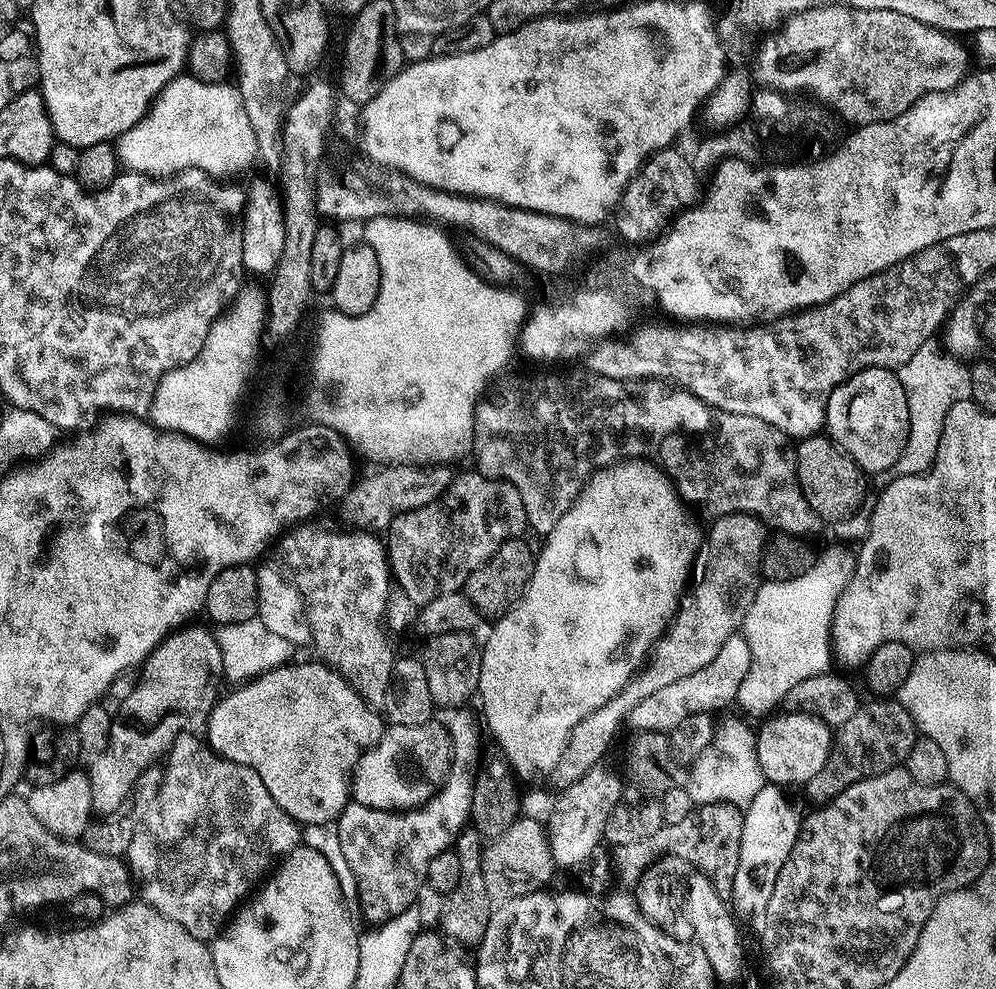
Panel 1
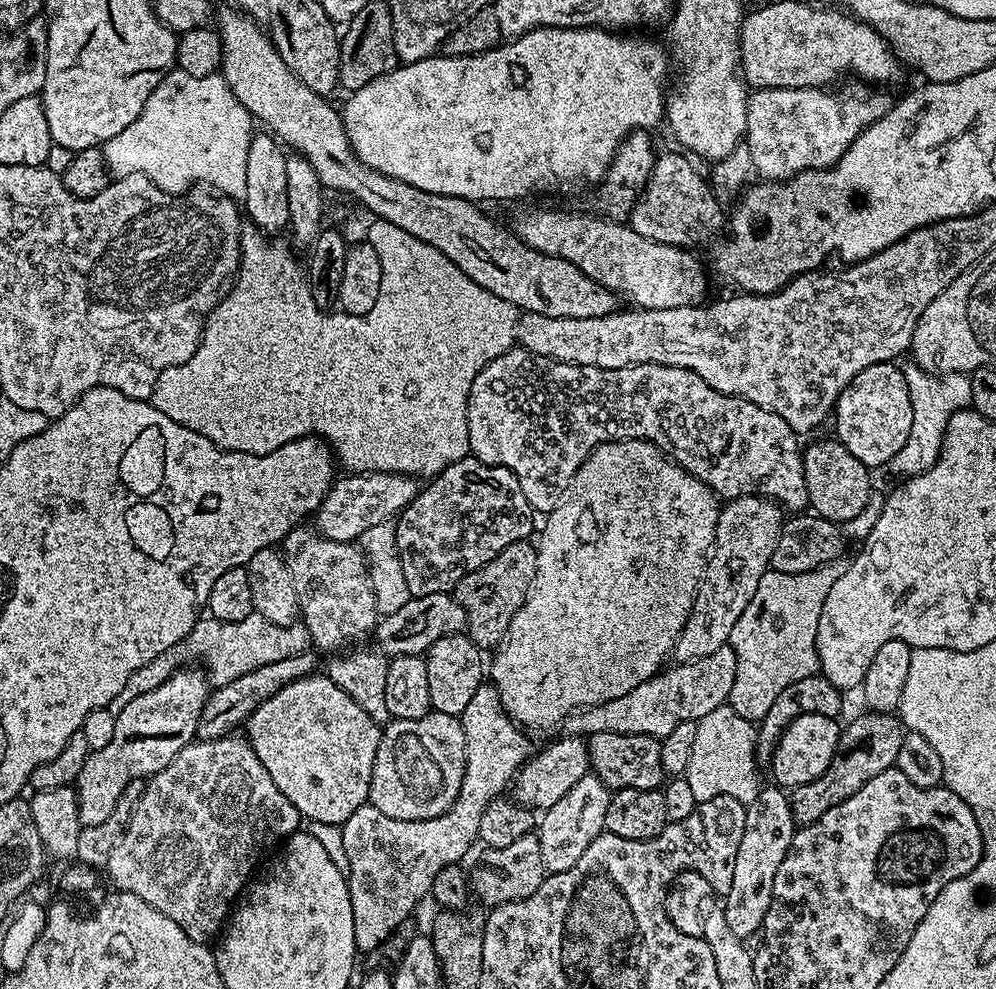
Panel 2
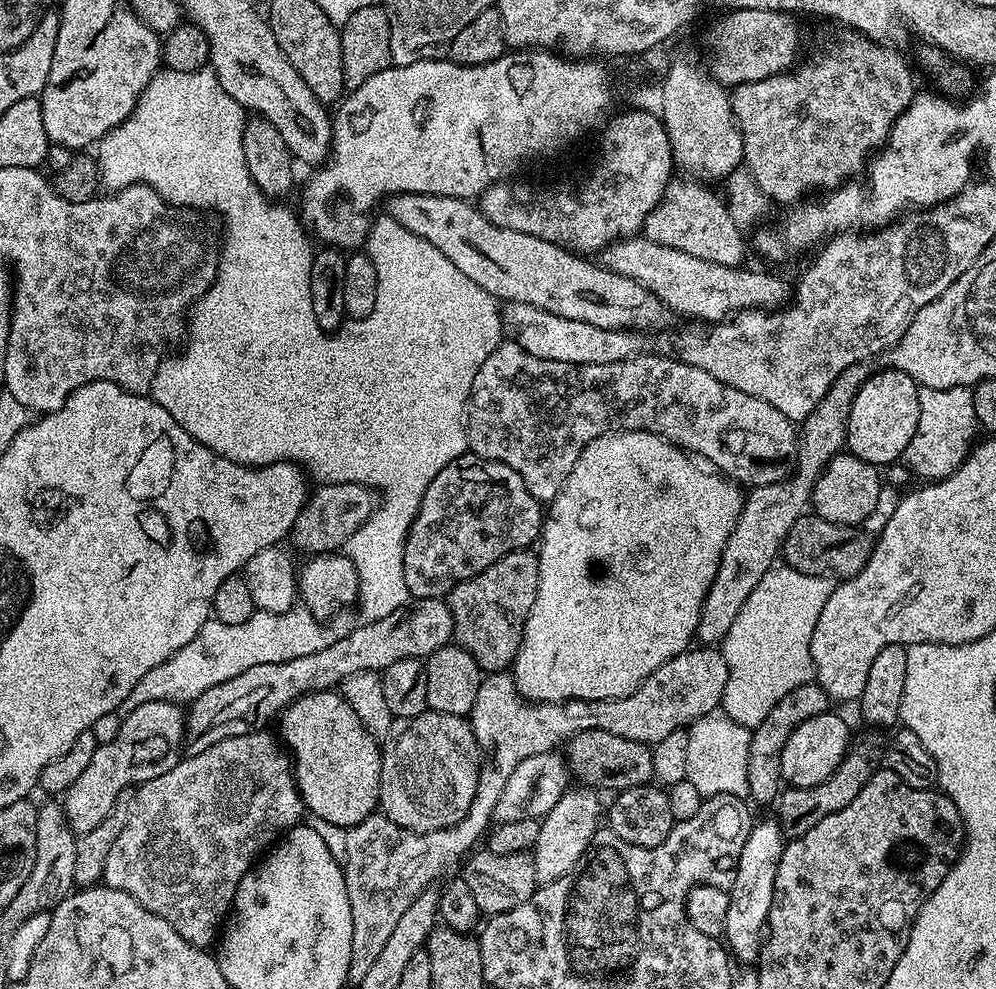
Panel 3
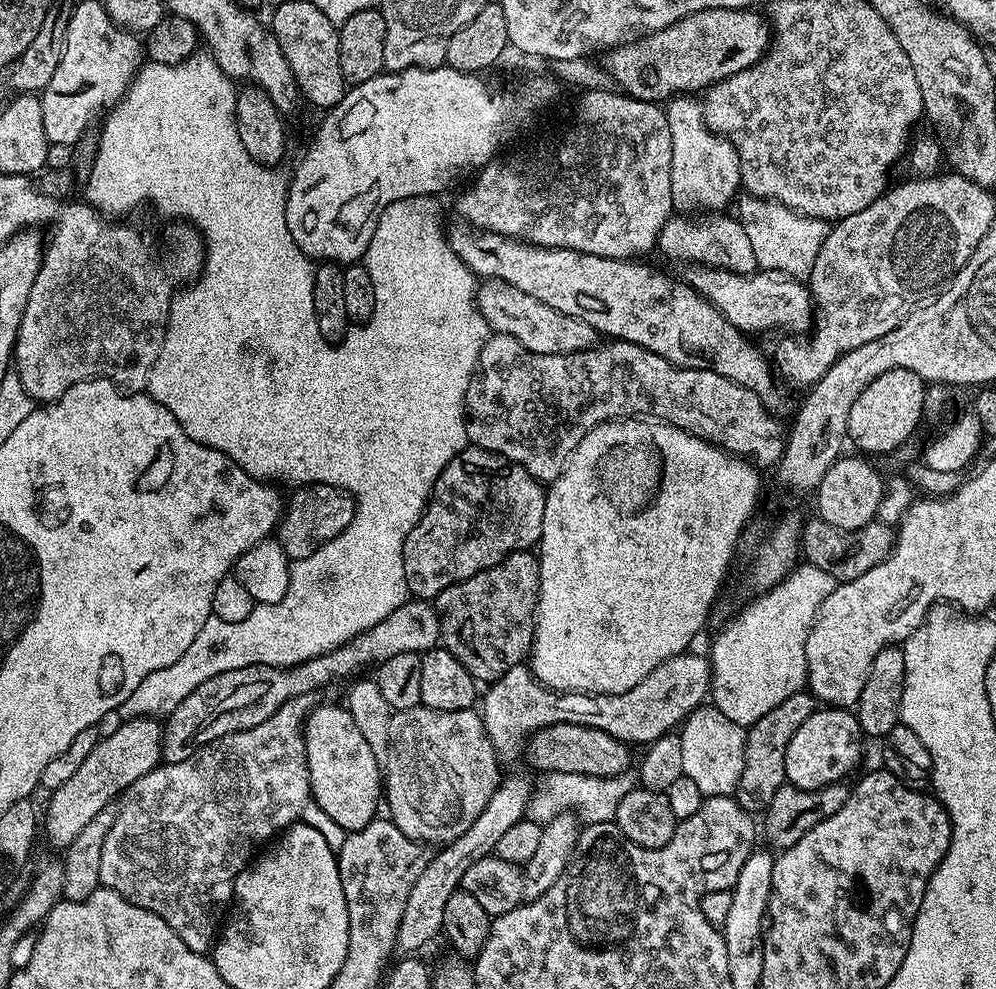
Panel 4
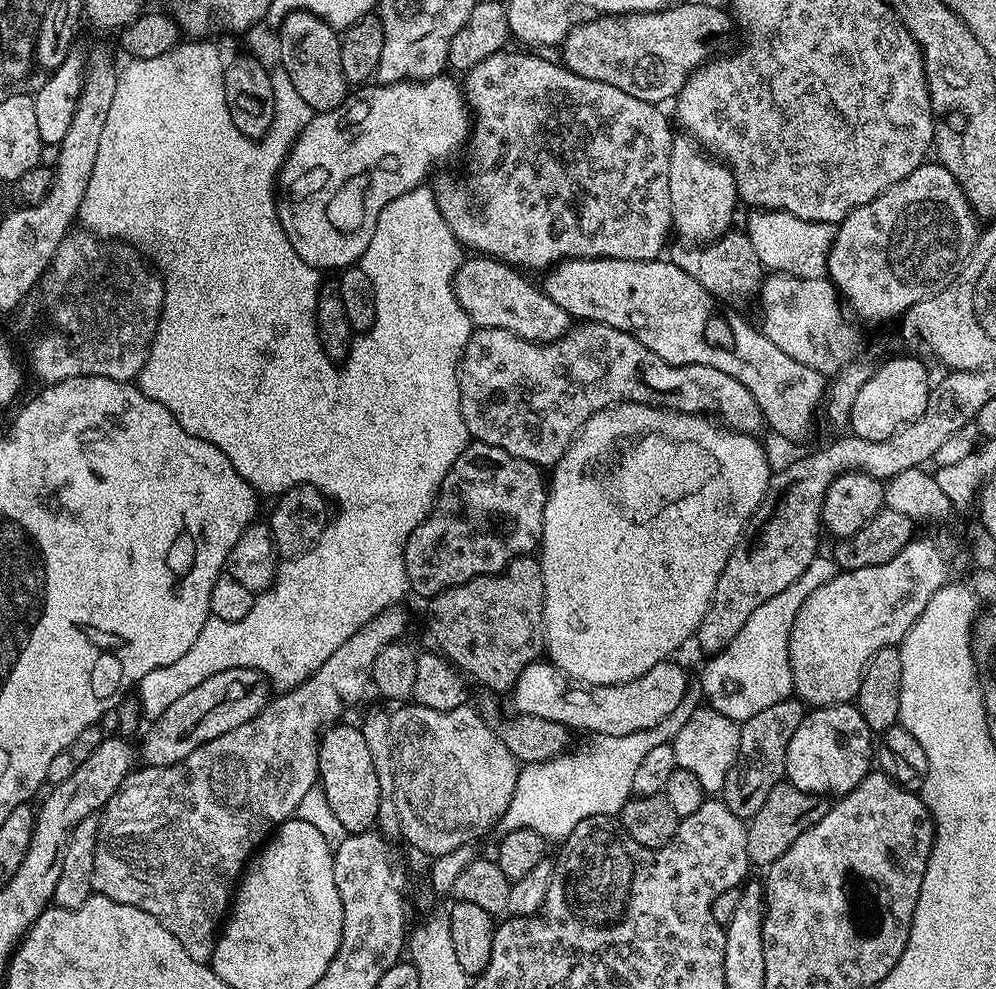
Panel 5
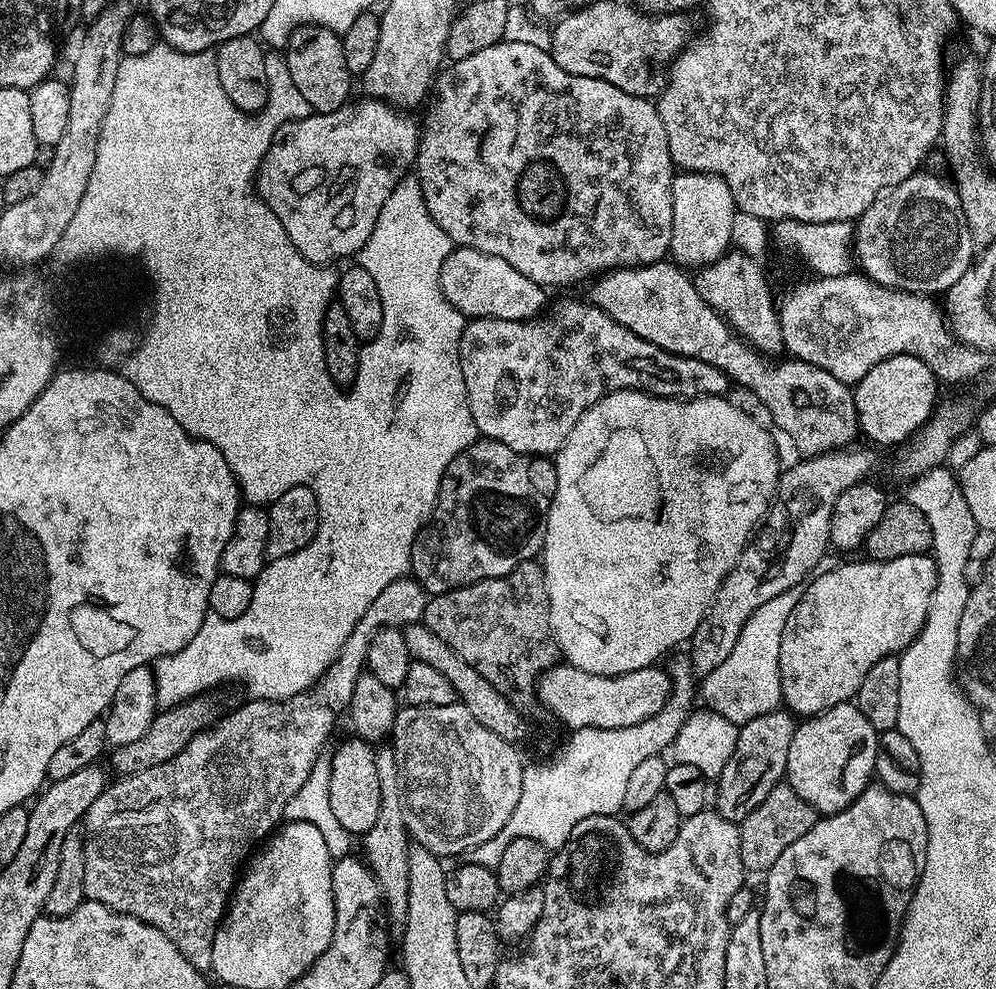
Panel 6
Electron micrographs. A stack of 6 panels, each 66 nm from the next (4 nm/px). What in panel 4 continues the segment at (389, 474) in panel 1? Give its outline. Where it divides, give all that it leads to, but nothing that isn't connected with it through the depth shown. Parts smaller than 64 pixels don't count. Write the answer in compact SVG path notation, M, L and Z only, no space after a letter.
M306 484L295 489L292 501L287 501L278 525L278 539L289 561L310 558L322 545L338 538L356 513L356 501L348 492L325 484Z

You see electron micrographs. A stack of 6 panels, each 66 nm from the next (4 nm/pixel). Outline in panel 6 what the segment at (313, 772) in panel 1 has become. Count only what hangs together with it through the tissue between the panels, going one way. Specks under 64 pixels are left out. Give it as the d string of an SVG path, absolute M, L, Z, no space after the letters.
M351 738L344 740L330 756L330 810L334 810L334 818L342 822L346 831L363 834L374 826L378 818L378 802L382 802L380 779L376 765L376 748L367 740Z

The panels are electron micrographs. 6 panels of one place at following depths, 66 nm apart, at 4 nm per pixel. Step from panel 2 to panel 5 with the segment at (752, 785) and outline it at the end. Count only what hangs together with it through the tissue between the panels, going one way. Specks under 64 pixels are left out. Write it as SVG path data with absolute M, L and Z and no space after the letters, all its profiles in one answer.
M697 706L690 718L686 718L686 726L678 730L671 745L676 755L677 768L690 770L690 774L694 774L698 782L702 782L705 793L720 794L724 791L724 784L728 780L728 775L732 773L740 753L740 724L726 718L726 714L718 710Z

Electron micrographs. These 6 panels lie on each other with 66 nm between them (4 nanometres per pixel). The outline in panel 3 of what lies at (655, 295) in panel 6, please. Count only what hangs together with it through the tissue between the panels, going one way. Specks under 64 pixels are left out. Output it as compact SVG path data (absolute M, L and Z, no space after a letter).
M400 192L396 196L387 197L387 204L387 216L394 218L394 222L406 226L410 234L418 234L418 238L428 240L430 246L434 246L434 250L442 250L442 254L446 254L446 258L450 258L450 262L454 262L454 266L458 266L458 270L462 270L462 274L466 274L470 282L482 286L482 290L496 297L497 301L526 302L530 306L550 310L550 314L559 314L562 318L578 322L590 322L590 326L602 326L606 330L645 330L644 328L658 327L664 320L664 303L653 292L646 290L646 286L634 282L634 278L614 274L595 259L585 258L549 240L534 238L518 230L494 226L494 222L490 222L490 218L483 216L479 207L468 200L460 200L457 196Z

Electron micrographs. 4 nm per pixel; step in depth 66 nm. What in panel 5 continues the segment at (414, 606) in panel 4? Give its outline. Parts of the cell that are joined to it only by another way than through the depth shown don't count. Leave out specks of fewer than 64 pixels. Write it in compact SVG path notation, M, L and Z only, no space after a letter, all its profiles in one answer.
M231 668L206 678L206 682L194 686L194 690L186 690L186 694L182 694L182 698L178 698L174 706L170 706L160 716L155 717L153 724L156 725L145 734L144 745L139 745L139 759L149 768L165 768L190 758L190 754L194 754L198 746L253 720L269 704L268 688L270 689L268 677L253 668Z

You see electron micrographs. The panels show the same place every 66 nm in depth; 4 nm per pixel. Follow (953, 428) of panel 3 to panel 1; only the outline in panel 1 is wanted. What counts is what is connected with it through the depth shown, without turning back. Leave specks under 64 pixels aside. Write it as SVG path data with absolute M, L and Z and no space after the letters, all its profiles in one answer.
M931 343L922 345L910 358L910 362L906 362L898 370L900 381L906 390L906 406L910 406L910 430L906 446L902 446L902 454L890 470L893 477L917 476L928 471L929 466L936 461L938 442L942 438L950 406L954 406L954 402L969 399L972 395L969 365L959 358L949 358L939 347L932 347Z

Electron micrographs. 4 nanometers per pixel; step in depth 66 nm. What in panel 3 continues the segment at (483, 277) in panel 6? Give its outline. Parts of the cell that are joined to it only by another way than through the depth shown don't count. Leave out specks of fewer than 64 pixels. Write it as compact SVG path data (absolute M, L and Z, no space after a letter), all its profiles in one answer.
M508 302L503 305L500 320L504 323L507 339L511 343L522 346L526 354L534 354L534 358L546 358L550 362L570 362L571 364L609 364L625 360L631 356L639 356L645 351L644 340L639 331L619 328L606 330L602 326L590 326L590 322L578 322L570 318L562 318L559 314L550 314L550 310L542 310L538 306L530 306L526 302Z

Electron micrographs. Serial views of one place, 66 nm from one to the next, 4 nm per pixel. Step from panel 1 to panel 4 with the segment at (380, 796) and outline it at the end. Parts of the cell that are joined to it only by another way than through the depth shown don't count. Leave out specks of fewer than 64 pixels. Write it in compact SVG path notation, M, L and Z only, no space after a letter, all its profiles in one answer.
M417 706L410 710L402 710L401 712L392 713L392 721L390 722L390 742L388 743L388 760L382 765L382 792L386 797L386 812L390 817L395 828L402 830L402 834L406 834L406 838L415 840L425 846L447 846L454 843L458 838L462 838L470 826L474 826L474 822L486 810L486 806L491 802L492 797L496 794L496 789L500 787L502 781L502 761L497 756L491 738L486 734L484 729L483 715L475 707L466 710L454 710L453 712L439 712L438 710L430 710L423 706Z

